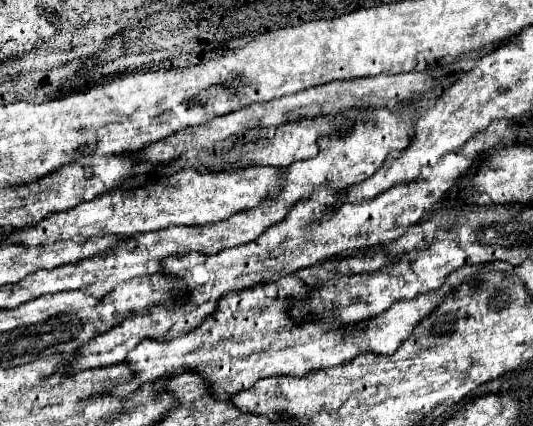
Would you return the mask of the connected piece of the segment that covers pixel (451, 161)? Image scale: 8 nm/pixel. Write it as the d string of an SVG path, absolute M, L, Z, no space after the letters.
M492 122L484 132L470 138L462 148L456 152L446 154L436 166L422 168L424 180L412 180L392 186L390 190L382 192L378 198L362 204L344 204L334 214L326 216L326 208L338 194L322 194L318 190L318 198L310 198L310 202L300 202L290 210L290 218L282 222L282 226L272 226L266 230L266 234L258 236L250 244L242 244L236 248L226 248L216 256L206 254L176 254L174 258L166 258L162 264L162 274L178 276L184 280L186 292L190 294L190 302L182 302L174 306L174 310L162 310L160 306L154 306L150 314L146 316L134 316L126 320L122 326L100 334L92 342L88 342L78 352L82 358L78 358L78 366L74 370L84 368L98 368L98 366L112 366L126 358L128 352L132 352L144 338L152 340L170 340L178 338L178 334L186 334L186 330L192 330L206 318L210 312L216 310L220 296L232 290L244 290L256 282L276 282L282 276L292 274L298 268L312 266L320 260L334 258L344 252L354 252L362 248L374 248L386 242L398 240L410 226L418 224L424 210L430 210L444 194L446 190L462 176L466 174L474 162L478 162L478 154L496 146L500 140L508 138L514 132L514 122Z

